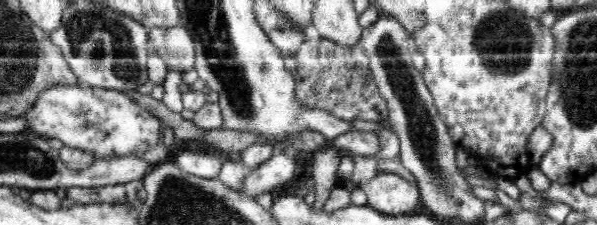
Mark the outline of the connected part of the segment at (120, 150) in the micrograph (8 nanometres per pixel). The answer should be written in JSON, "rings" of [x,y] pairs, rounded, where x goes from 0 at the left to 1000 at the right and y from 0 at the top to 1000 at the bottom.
{"rings":[[[134,373],[94,382],[67,409],[67,422],[57,444],[57,467],[45,484],[39,524],[45,547],[44,578],[79,618],[89,609],[101,618],[114,653],[149,671],[164,711],[208,698],[228,671],[251,671],[265,636],[270,573],[270,538],[211,413],[198,409],[194,396],[149,387]]]}

